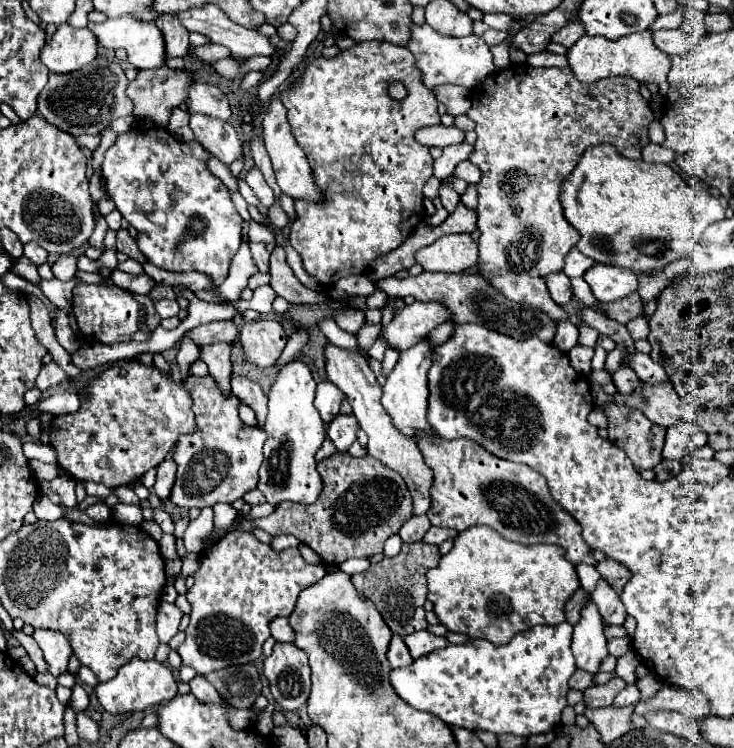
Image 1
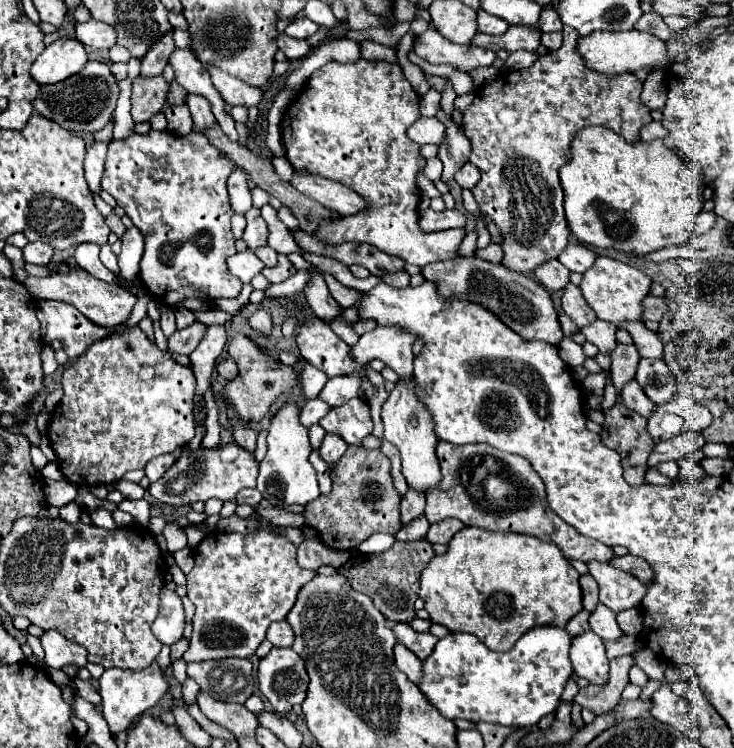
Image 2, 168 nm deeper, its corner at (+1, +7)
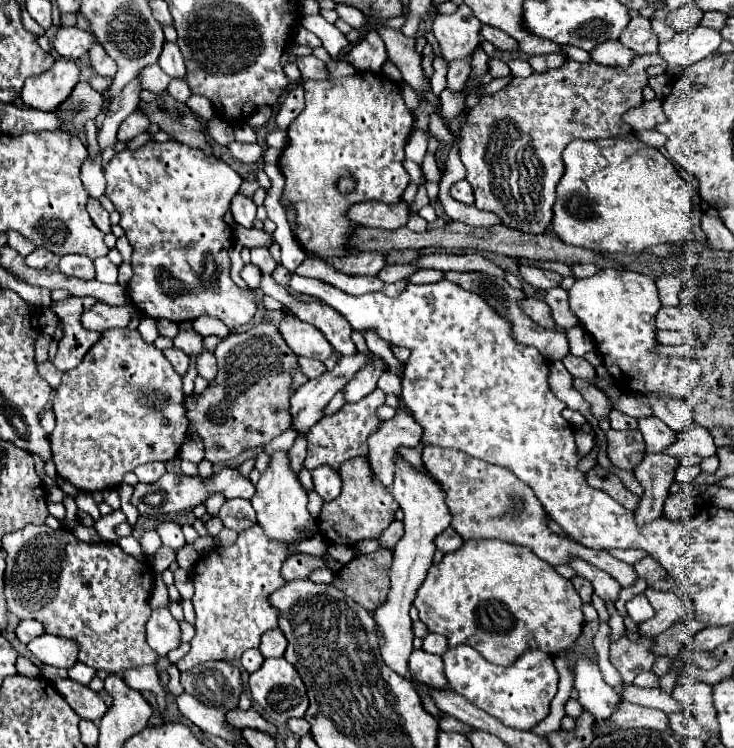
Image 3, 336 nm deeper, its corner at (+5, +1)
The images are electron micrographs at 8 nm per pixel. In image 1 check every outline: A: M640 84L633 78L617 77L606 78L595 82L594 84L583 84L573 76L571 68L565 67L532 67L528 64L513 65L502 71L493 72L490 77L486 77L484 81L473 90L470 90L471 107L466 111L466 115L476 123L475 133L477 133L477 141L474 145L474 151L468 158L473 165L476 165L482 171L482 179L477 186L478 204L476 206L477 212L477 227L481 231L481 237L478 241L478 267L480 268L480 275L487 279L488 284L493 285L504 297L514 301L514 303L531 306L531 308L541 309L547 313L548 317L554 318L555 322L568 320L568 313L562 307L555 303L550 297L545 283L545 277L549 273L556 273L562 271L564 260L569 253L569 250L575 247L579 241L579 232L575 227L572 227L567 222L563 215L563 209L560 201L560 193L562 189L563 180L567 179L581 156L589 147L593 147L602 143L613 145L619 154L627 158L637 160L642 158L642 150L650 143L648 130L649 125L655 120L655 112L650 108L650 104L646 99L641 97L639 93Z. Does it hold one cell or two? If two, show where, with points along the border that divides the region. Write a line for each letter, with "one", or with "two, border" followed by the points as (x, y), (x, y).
A: one

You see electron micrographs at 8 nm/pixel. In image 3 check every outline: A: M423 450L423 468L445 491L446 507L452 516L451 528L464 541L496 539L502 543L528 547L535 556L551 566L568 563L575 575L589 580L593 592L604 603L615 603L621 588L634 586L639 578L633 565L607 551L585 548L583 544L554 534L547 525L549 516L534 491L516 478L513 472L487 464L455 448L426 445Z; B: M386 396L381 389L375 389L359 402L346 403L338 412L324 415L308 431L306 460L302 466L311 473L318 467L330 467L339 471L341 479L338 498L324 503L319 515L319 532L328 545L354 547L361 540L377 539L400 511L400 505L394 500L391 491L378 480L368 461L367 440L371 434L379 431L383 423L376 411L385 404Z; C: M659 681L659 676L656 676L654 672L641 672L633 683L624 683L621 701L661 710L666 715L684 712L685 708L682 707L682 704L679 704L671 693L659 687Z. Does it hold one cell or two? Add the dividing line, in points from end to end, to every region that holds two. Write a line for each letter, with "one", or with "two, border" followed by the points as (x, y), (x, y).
A: two, border (567, 562), (572, 556), (579, 556), (611, 575), (621, 587)
B: two, border (367, 458), (364, 456), (350, 458), (339, 467), (339, 471)
C: two, border (633, 684), (644, 687), (658, 687)

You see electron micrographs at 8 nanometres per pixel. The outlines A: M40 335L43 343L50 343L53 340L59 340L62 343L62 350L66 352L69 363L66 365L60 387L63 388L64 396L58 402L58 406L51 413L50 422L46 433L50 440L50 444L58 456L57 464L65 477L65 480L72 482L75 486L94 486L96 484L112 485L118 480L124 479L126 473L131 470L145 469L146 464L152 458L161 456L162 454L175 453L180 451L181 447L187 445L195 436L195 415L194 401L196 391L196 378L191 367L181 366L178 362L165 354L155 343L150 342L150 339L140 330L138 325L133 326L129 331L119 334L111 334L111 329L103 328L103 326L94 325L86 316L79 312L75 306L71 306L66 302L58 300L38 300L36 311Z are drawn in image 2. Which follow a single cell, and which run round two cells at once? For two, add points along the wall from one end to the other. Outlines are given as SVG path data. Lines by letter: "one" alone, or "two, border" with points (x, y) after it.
A: two, border (111, 334), (94, 341), (75, 360), (70, 362)

